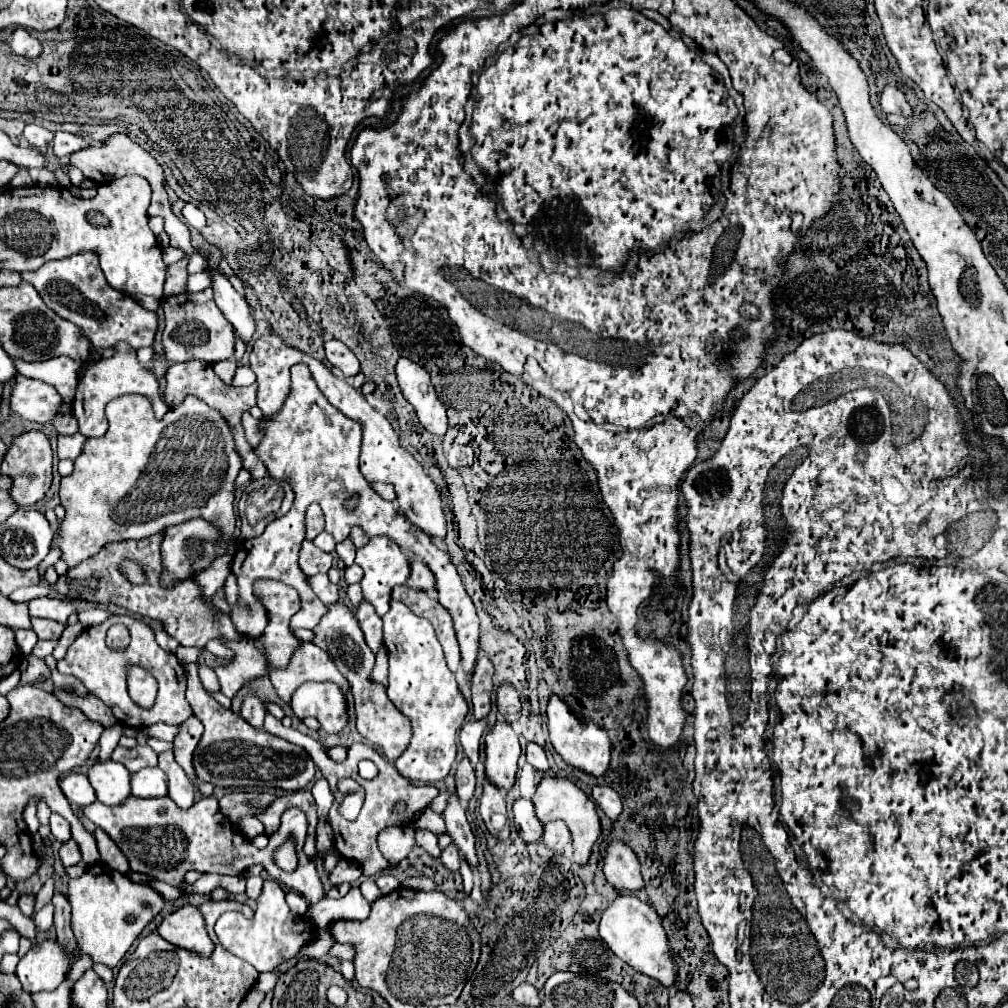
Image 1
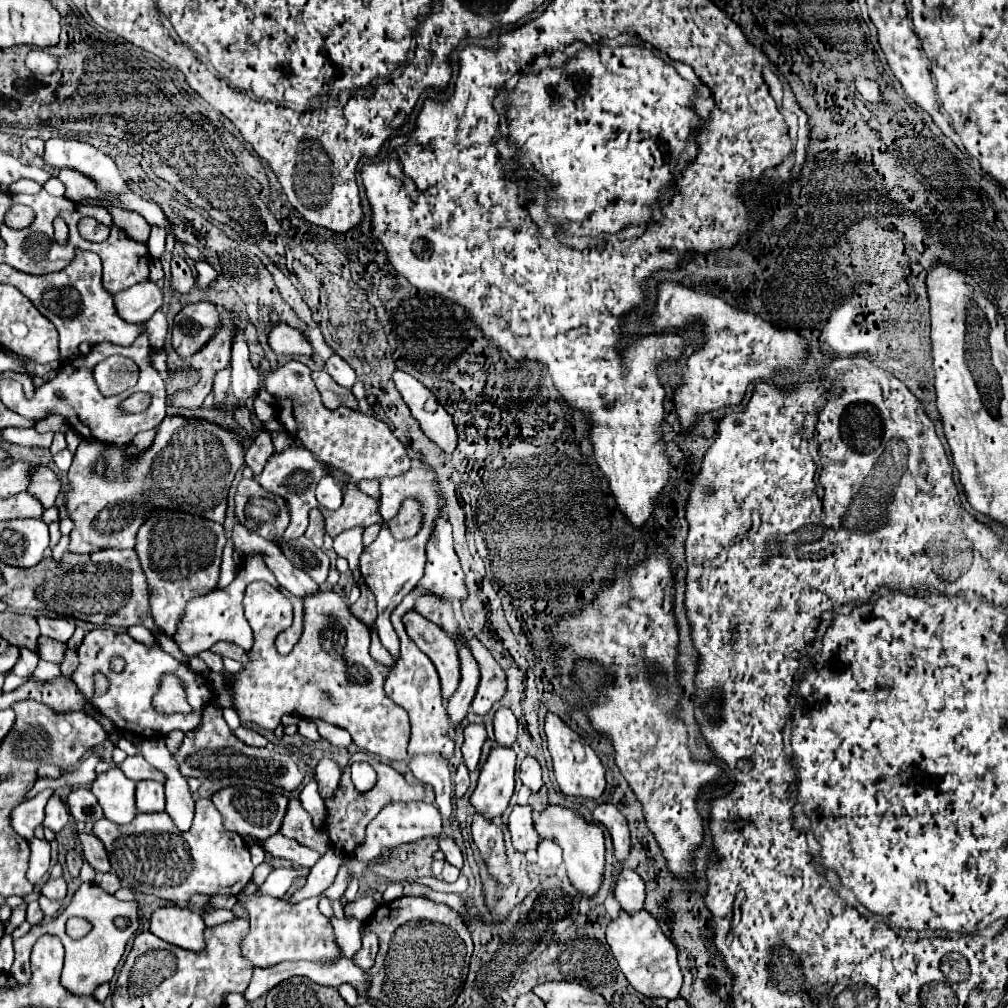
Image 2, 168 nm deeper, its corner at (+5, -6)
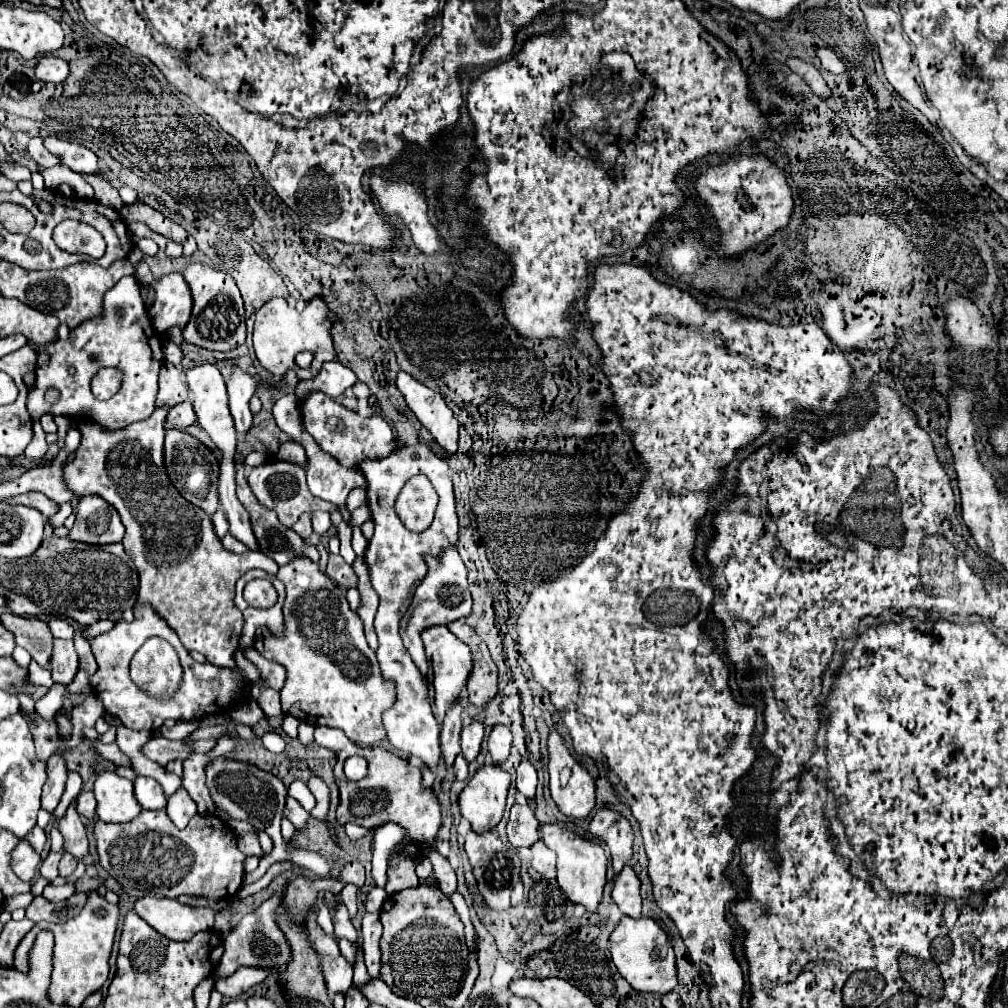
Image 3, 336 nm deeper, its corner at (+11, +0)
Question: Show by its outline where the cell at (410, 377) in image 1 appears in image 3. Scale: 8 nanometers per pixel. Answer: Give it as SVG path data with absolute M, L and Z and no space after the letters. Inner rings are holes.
M407 372L397 374L397 388L405 396L409 408L419 422L435 436L435 440L451 454L457 452L457 418L445 404L443 396L417 382Z

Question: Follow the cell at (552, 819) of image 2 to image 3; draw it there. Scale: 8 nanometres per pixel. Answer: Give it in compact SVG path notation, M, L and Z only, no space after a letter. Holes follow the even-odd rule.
M545 824L539 828L541 828L539 832L543 834L543 842L547 842L547 846L551 846L551 850L555 850L557 854L559 888L567 894L571 902L585 906L585 910L591 914L597 912L601 896L603 896L603 888L605 888L605 874L607 874L607 858L603 848L595 842L587 842L579 838L573 832L565 832L565 828L559 824Z

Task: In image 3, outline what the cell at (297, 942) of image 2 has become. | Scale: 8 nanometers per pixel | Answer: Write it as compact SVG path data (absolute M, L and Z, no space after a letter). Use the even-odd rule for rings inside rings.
M317 912L307 918L309 928L309 942L319 950L321 956L321 970L327 982L327 988L331 994L345 994L353 984L353 968L347 964L347 960L339 954L339 946L333 936L325 934L323 928L315 922Z

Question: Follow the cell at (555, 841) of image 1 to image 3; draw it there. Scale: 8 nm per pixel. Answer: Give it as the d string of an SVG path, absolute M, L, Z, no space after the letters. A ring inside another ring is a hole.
M537 840L537 842L531 846L531 852L533 852L531 866L533 866L535 872L547 874L551 868L555 868L555 852L549 850L543 840Z

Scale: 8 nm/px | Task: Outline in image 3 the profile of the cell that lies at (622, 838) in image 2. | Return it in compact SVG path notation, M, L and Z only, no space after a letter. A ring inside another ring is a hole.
M603 808L593 816L593 820L589 824L589 832L591 832L593 840L601 840L609 848L613 868L619 874L633 856L631 824L619 812Z

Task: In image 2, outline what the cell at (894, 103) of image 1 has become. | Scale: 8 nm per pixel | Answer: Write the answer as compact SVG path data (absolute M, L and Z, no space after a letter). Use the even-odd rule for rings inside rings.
M857 76L855 78L855 86L857 86L857 92L863 96L863 100L867 100L871 104L881 102L881 90L879 90L879 84L877 82L873 82L869 78Z

